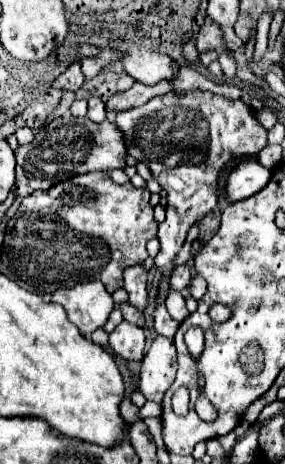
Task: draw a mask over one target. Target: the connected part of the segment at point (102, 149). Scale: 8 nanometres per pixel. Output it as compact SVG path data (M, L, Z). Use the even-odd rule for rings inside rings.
M60 117L44 125L28 145L16 149L16 197L50 189L58 181L72 179L88 171L112 171L126 167L124 135L114 123L92 123L88 117Z

